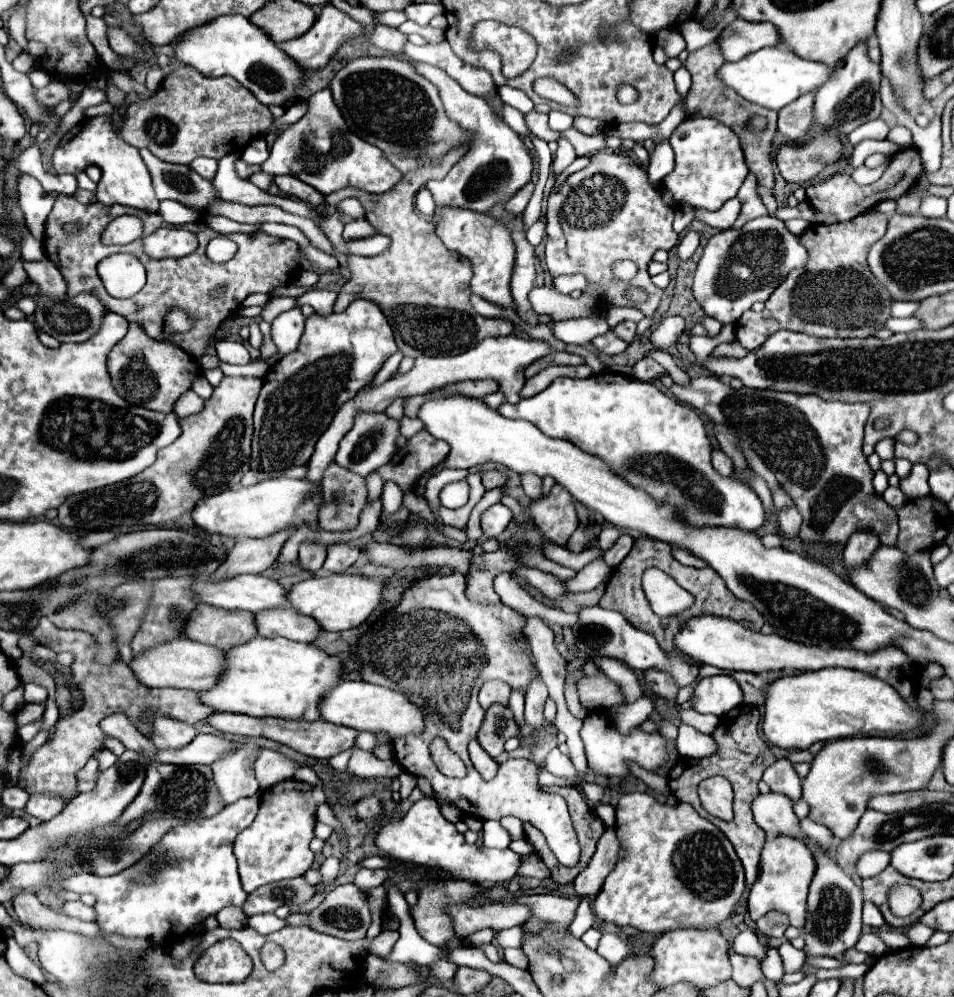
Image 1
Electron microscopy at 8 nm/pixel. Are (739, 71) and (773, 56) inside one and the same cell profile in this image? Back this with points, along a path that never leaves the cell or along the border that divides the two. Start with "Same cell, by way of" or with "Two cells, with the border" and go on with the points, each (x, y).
Same cell, by way of (756, 65)

